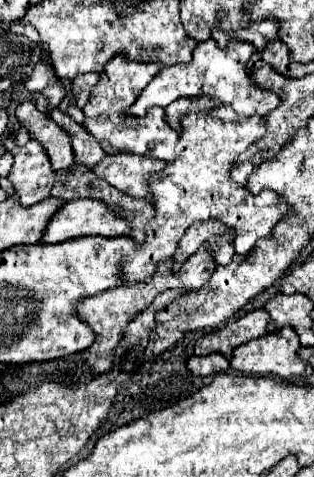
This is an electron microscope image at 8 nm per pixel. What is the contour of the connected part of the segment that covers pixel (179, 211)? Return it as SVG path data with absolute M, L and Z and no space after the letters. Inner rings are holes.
M217 106L211 108L209 112L203 110L199 114L187 114L181 118L181 134L179 134L179 142L177 142L177 158L173 158L163 170L159 170L157 174L145 178L149 184L149 192L151 192L151 206L155 208L155 218L151 222L147 222L145 226L145 234L147 234L147 242L138 249L145 262L147 262L147 280L156 271L157 264L167 258L171 258L175 254L175 246L181 240L181 236L185 234L185 230L195 224L195 222L207 222L217 218L219 222L223 222L227 228L231 228L235 232L235 254L247 254L255 242L259 238L269 238L271 236L271 228L289 214L289 206L285 206L285 200L271 192L271 190L263 190L259 196L249 194L247 188L237 186L235 182L229 180L229 170L233 166L233 162L237 160L242 152L259 140L265 134L265 118L241 118L239 114L235 114L235 110L231 106Z

